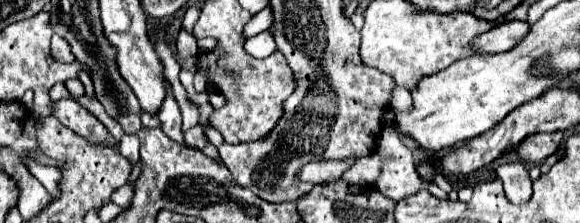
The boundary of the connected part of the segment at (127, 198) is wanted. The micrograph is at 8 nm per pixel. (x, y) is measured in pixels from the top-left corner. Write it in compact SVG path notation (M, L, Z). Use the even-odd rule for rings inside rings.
M133 185L121 187L121 189L111 197L111 201L113 201L115 205L119 205L119 207L127 207L127 205L131 203L131 199L133 199Z

